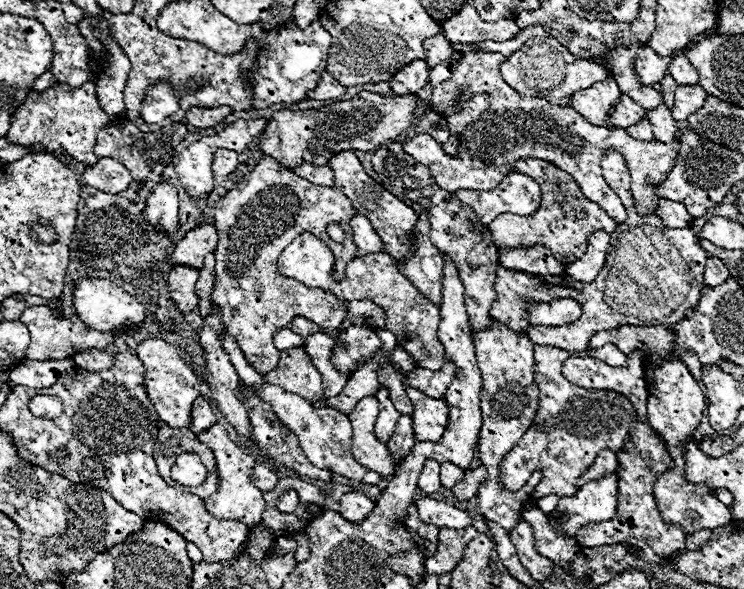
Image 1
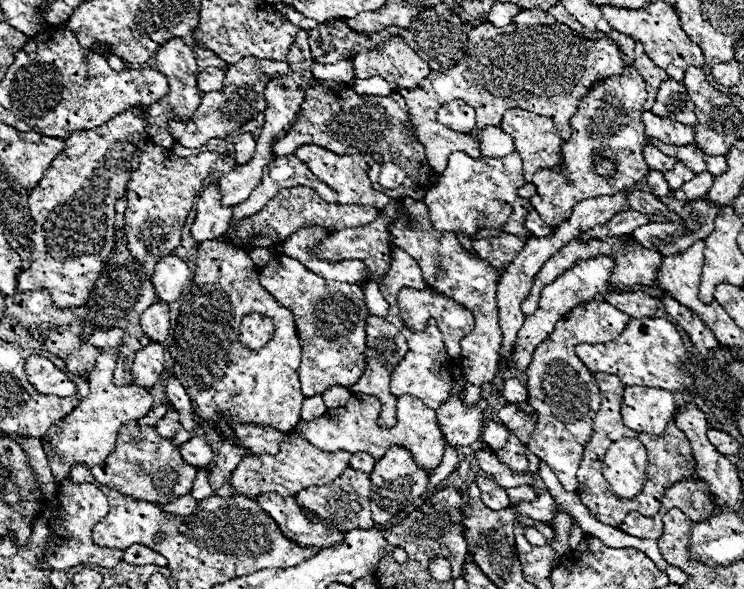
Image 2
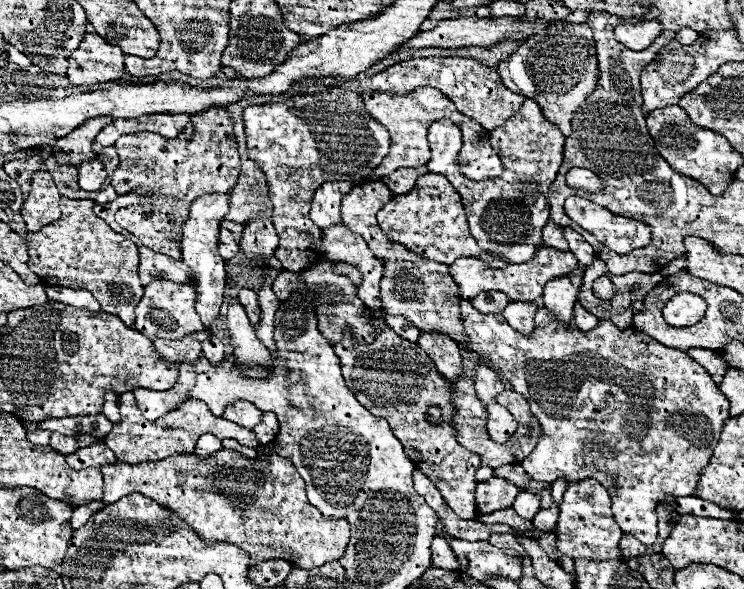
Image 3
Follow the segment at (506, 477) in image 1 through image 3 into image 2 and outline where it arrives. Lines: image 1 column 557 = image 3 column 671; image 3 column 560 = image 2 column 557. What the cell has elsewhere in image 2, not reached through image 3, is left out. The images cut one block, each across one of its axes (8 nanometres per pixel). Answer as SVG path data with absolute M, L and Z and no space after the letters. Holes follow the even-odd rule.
M590 300L588 304L576 306L562 320L556 324L554 332L538 344L532 354L532 362L526 370L528 376L528 404L538 414L536 430L532 432L526 448L534 452L540 460L544 460L554 474L558 476L560 484L568 492L578 490L578 466L582 462L584 446L592 436L592 420L600 408L600 390L592 372L578 360L574 354L576 344L596 344L596 342L610 342L618 338L630 322L626 312L618 308Z

